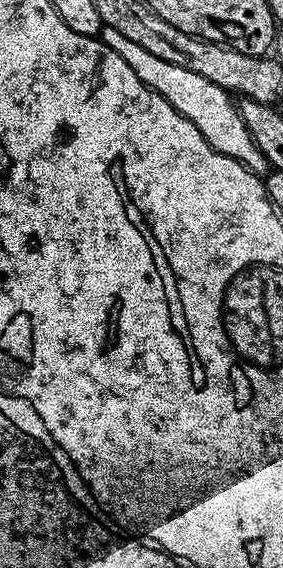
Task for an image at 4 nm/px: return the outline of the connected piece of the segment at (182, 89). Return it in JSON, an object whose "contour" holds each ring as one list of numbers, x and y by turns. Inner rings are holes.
{"contour":[[102,26,99,38,108,47,115,49,115,53,123,57,123,61,127,61,127,65,143,81,143,85,152,87,153,91,163,96,177,112,187,117,187,121,191,121,191,125,195,125,195,129,203,133,203,137,216,151,244,163,254,173,264,170,263,153,259,153,255,141,251,141,251,133,247,133,243,117,239,117,236,102,231,98,230,92,223,91,219,85,207,81,207,77,199,77,199,73,191,73,191,69,182,69,180,65,171,65,160,57,154,57,152,53,147,53,147,49,135,45,135,41,123,37,123,33,118,33,116,29]]}

